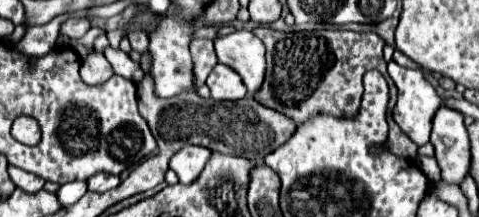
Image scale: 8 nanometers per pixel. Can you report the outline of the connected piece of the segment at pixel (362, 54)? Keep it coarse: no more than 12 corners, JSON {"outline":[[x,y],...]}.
{"outline":[[271,27],[259,93],[297,125],[355,117],[375,33]]}

